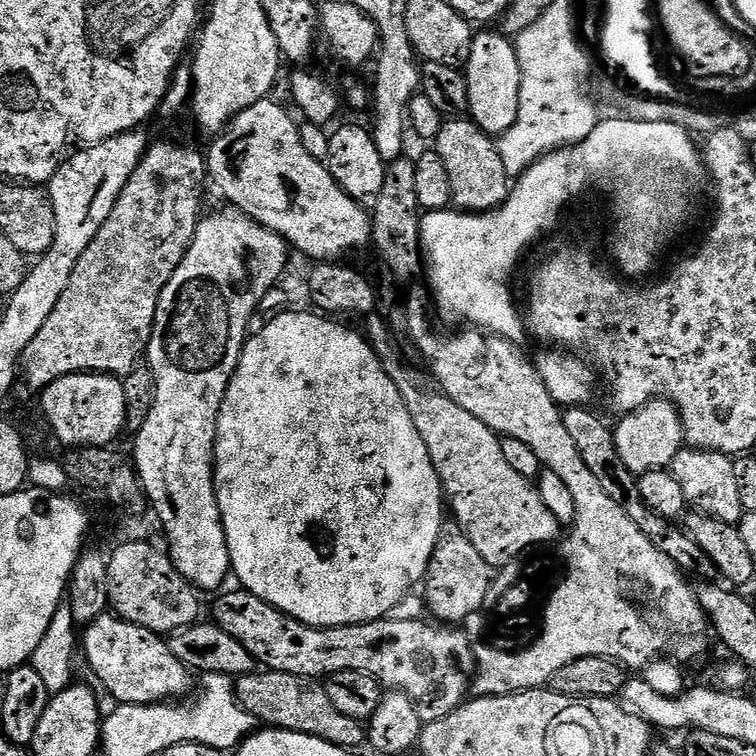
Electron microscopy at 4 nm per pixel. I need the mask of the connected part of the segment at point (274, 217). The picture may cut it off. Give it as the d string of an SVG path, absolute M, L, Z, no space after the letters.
M265 98L257 102L254 106L250 106L246 110L242 110L242 114L238 114L233 118L232 123L215 137L216 140L209 148L206 148L206 172L212 180L216 183L216 188L225 196L227 203L236 208L240 208L250 218L256 220L262 227L274 231L283 238L284 243L293 248L296 247L298 251L304 256L309 256L309 261L312 262L340 262L351 254L355 248L368 248L372 239L372 217L369 209L363 203L356 201L348 194L343 192L341 188L336 185L334 178L330 174L327 163L322 160L315 160L310 158L310 154L306 154L306 146L302 146L302 138L300 137L300 129L297 121L292 121L292 116L280 104L275 104L275 99Z

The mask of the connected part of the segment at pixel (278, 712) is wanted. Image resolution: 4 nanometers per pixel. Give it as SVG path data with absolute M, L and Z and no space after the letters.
M257 670L247 676L235 677L234 687L237 702L261 725L281 728L283 732L297 732L322 738L334 746L349 750L357 750L366 744L365 725L335 708L334 702L330 702L330 694L326 694L319 679Z

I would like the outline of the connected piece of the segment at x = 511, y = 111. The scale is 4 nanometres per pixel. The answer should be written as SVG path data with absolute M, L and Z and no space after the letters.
M480 30L472 37L472 50L463 73L469 90L467 115L490 137L499 138L518 118L522 70L515 43L503 31Z

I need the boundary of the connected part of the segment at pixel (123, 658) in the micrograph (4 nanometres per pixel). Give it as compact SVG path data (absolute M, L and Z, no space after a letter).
M105 614L87 625L82 632L82 656L88 659L94 675L100 684L113 696L116 704L162 704L175 701L183 693L195 687L193 673L182 661L174 658L167 639L159 632L151 632L142 626L134 626L134 622L126 622L118 615Z

